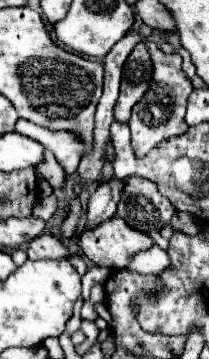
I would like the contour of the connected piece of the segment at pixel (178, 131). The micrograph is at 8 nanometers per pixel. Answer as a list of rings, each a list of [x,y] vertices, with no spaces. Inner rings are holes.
[[[145,42],[145,46],[147,46],[147,50],[151,54],[153,76],[151,76],[149,90],[133,106],[131,120],[129,120],[131,146],[133,146],[137,158],[147,156],[147,152],[151,148],[155,148],[155,144],[159,144],[159,142],[163,142],[167,138],[183,136],[187,132],[189,126],[185,122],[185,106],[187,106],[189,94],[193,92],[191,80],[181,70],[181,62],[183,60],[181,60],[179,54],[165,54],[165,52],[161,52],[161,48],[155,42]]]

